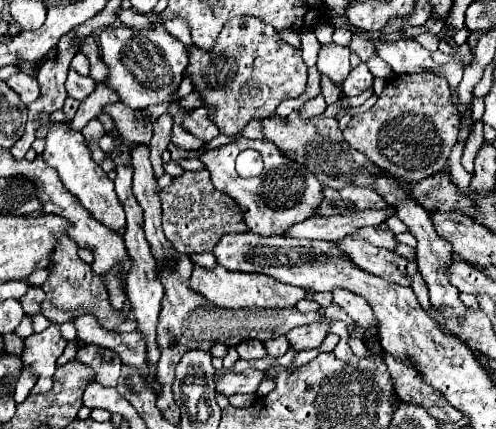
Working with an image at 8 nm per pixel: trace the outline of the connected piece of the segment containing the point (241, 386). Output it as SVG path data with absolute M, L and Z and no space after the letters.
M248 367L240 373L234 373L232 369L224 369L216 389L224 395L230 395L230 393L256 393L262 379L264 379L264 371L254 369L254 367Z

